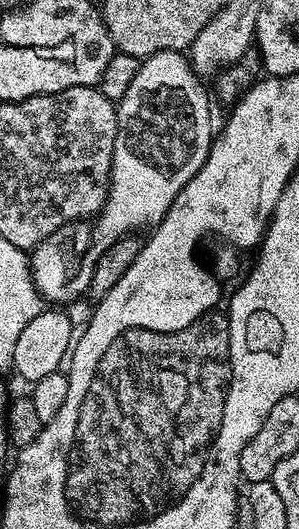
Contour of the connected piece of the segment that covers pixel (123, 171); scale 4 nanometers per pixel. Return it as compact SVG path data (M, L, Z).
M178 50L150 54L140 61L133 84L129 84L125 96L117 103L119 127L105 204L94 220L70 222L30 251L31 275L39 291L76 290L86 295L101 252L118 238L142 231L142 226L158 226L173 200L177 200L177 192L197 176L209 156L213 137L212 99L209 94L207 99L198 81L202 82L190 61Z

